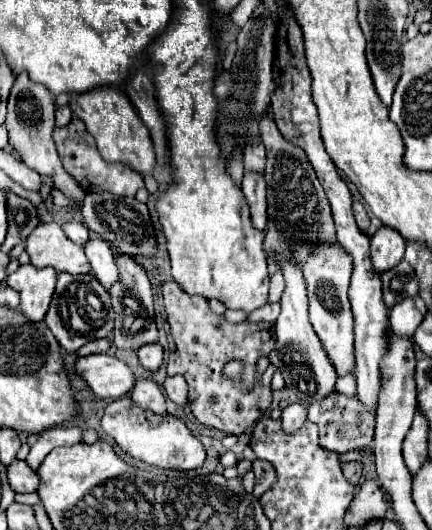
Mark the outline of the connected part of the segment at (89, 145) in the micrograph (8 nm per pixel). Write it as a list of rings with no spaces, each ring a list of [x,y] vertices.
[[[73,119],[69,125],[65,127],[57,127],[53,131],[53,139],[59,151],[59,157],[63,161],[63,167],[69,175],[73,175],[79,185],[87,191],[87,193],[99,193],[99,191],[109,191],[121,197],[133,197],[141,187],[145,187],[145,181],[139,173],[135,173],[133,169],[127,169],[127,165],[109,165],[101,159],[95,139],[87,133],[83,121]]]

